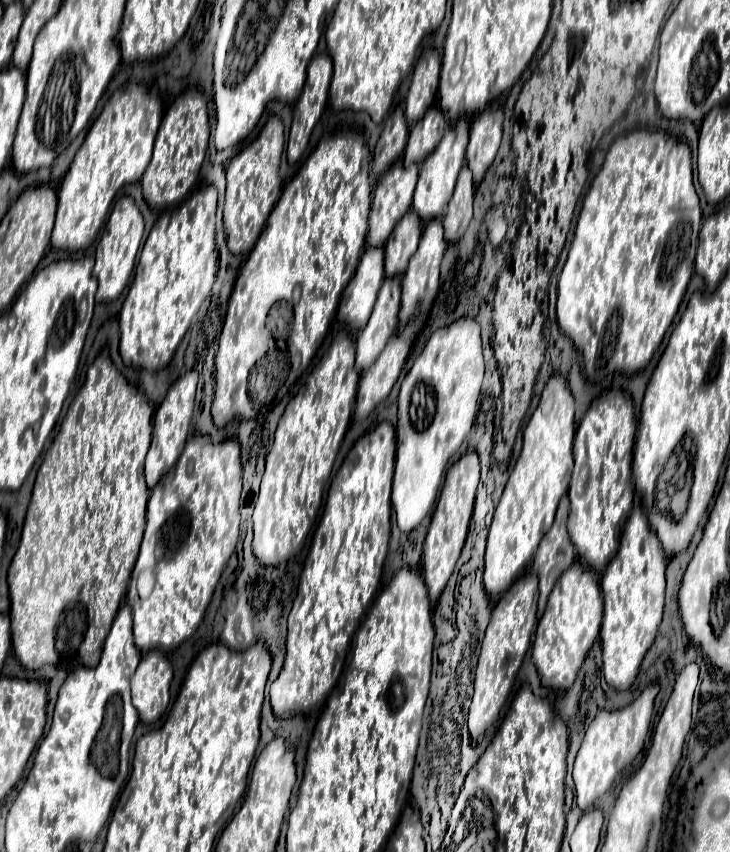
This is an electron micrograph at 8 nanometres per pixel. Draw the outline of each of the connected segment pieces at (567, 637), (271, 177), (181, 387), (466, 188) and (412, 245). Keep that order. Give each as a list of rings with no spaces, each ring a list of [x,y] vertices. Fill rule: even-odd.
[[[575,563],[563,577],[557,581],[547,609],[539,621],[535,641],[533,641],[533,663],[539,671],[541,683],[551,689],[561,689],[563,693],[573,685],[577,673],[587,657],[587,651],[595,643],[601,629],[603,615],[603,597],[597,585],[597,579],[591,571]]]
[[[269,117],[259,137],[247,145],[239,155],[235,155],[227,167],[227,195],[223,207],[223,225],[227,233],[227,247],[235,255],[247,255],[257,237],[261,235],[265,221],[281,197],[281,179],[279,179],[279,159],[283,153],[283,123],[279,117]]]
[[[187,371],[185,375],[181,375],[169,389],[167,397],[163,399],[163,403],[159,405],[159,409],[155,411],[153,417],[153,441],[151,441],[151,449],[147,453],[147,461],[145,461],[145,477],[147,477],[147,485],[149,489],[153,489],[161,477],[165,477],[177,463],[187,435],[189,435],[189,425],[191,425],[191,417],[193,417],[193,403],[195,403],[195,387],[197,387],[197,371]]]
[[[467,165],[461,169],[459,173],[459,181],[455,187],[455,193],[449,201],[447,207],[447,215],[443,219],[445,225],[445,239],[449,243],[457,243],[463,233],[467,231],[471,217],[473,217],[473,193],[475,193],[475,185],[471,179],[471,171],[467,169]]]
[[[407,213],[403,221],[391,233],[391,241],[385,245],[385,275],[397,277],[403,275],[407,269],[409,259],[417,251],[421,237],[421,219],[415,213]]]

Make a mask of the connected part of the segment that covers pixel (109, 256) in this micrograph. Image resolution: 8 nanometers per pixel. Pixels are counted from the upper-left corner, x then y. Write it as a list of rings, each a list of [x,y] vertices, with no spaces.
[[[121,197],[113,205],[113,211],[103,229],[101,241],[97,245],[97,263],[95,263],[95,275],[99,281],[99,289],[95,295],[97,301],[109,303],[109,301],[115,301],[123,293],[123,289],[131,277],[131,271],[135,267],[135,257],[137,257],[137,251],[139,251],[139,245],[143,239],[143,227],[145,227],[145,223],[143,223],[141,211],[137,209],[135,201],[131,197]]]

